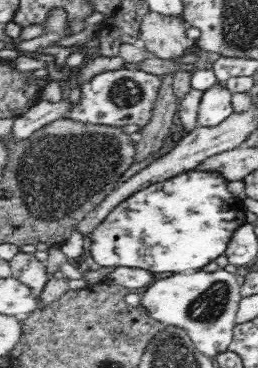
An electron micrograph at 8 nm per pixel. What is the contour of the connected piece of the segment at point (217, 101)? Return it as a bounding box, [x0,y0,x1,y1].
[198,81,234,127]

